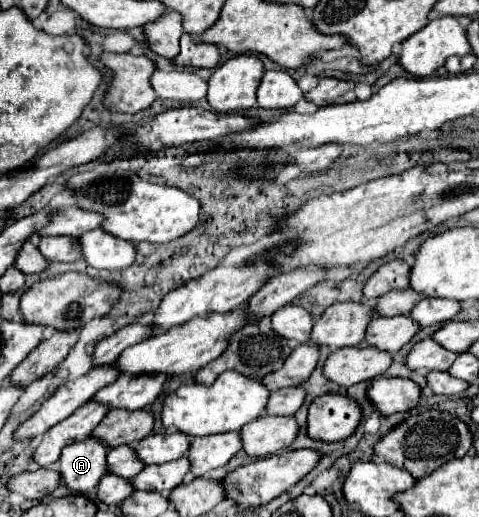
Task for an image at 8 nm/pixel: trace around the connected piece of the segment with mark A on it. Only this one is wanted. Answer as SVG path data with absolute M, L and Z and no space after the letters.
M95 436L65 446L59 458L63 484L67 484L77 494L93 490L99 484L101 476L107 474L107 452L109 446L105 446Z

